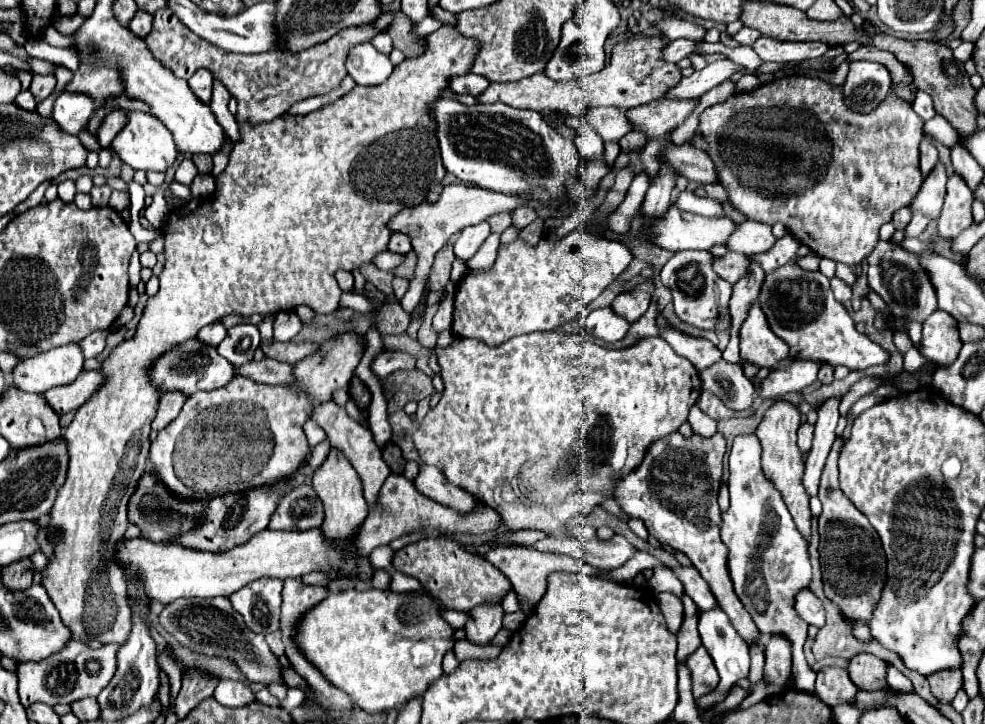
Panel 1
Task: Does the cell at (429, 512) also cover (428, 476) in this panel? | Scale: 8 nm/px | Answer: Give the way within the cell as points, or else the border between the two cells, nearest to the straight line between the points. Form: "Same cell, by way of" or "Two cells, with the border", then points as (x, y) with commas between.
Two cells, with the border (414, 482), (417, 491), (420, 491), (426, 498), (432, 499), (432, 502), (443, 504), (446, 508), (457, 511), (462, 516), (467, 516), (469, 513)

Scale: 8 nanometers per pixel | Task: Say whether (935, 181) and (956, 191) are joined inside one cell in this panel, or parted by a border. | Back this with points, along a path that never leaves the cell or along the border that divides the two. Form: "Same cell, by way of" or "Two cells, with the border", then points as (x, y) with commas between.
Two cells, with the border (936, 220), (938, 219), (938, 216), (941, 214), (942, 204), (945, 200), (946, 184), (948, 181), (948, 177)

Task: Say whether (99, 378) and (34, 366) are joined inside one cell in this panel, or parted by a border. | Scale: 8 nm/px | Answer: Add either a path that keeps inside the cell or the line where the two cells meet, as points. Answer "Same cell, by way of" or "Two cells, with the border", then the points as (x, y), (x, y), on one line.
Two cells, with the border (42, 394), (53, 387), (70, 385), (84, 369)

